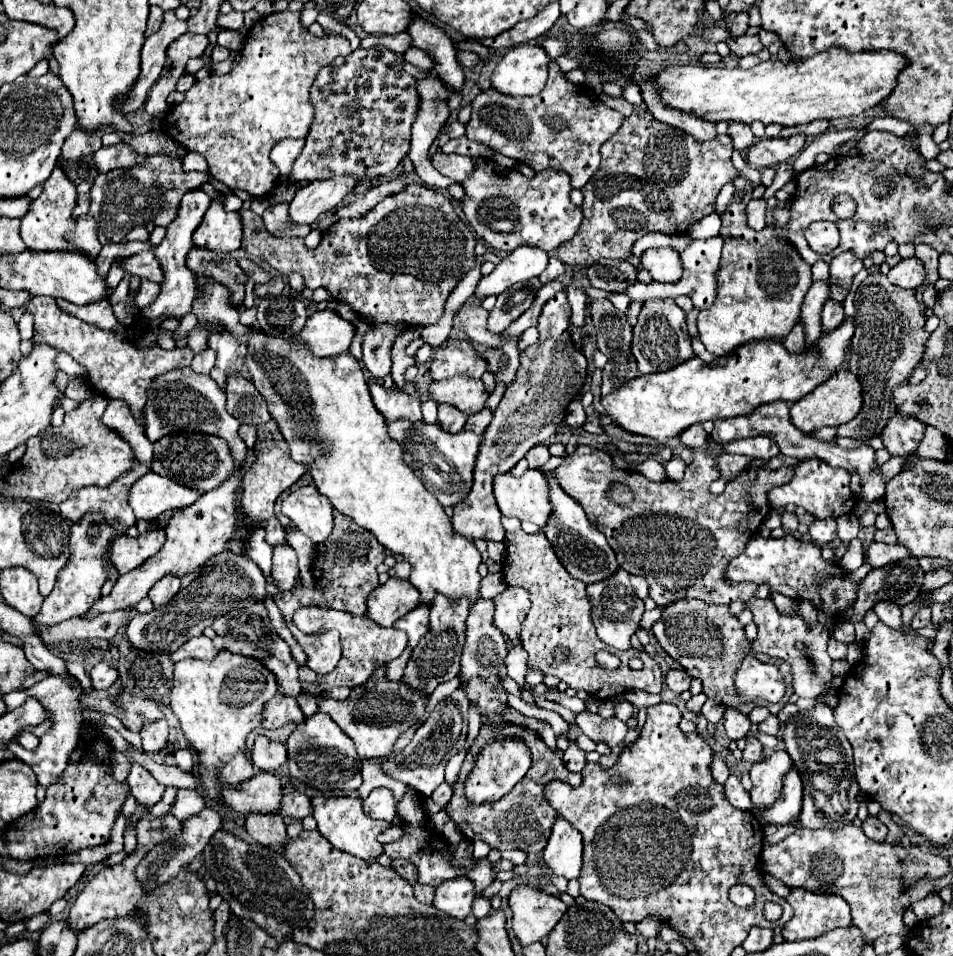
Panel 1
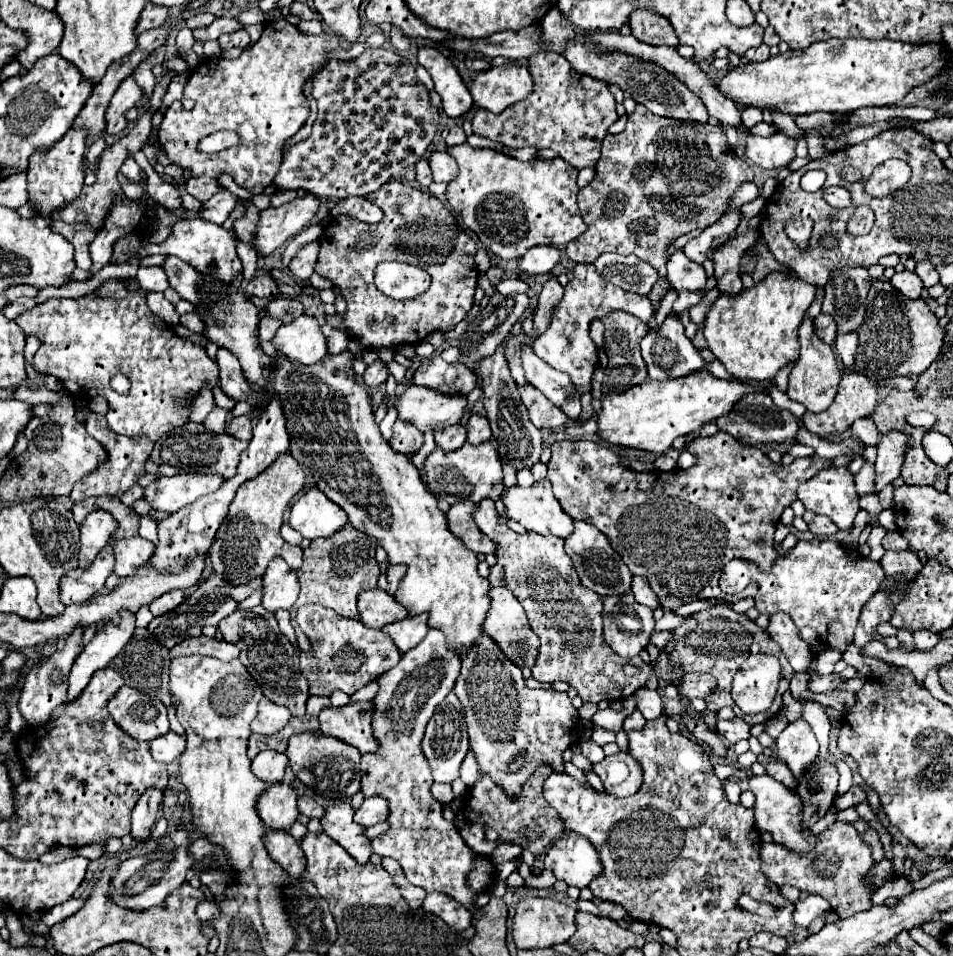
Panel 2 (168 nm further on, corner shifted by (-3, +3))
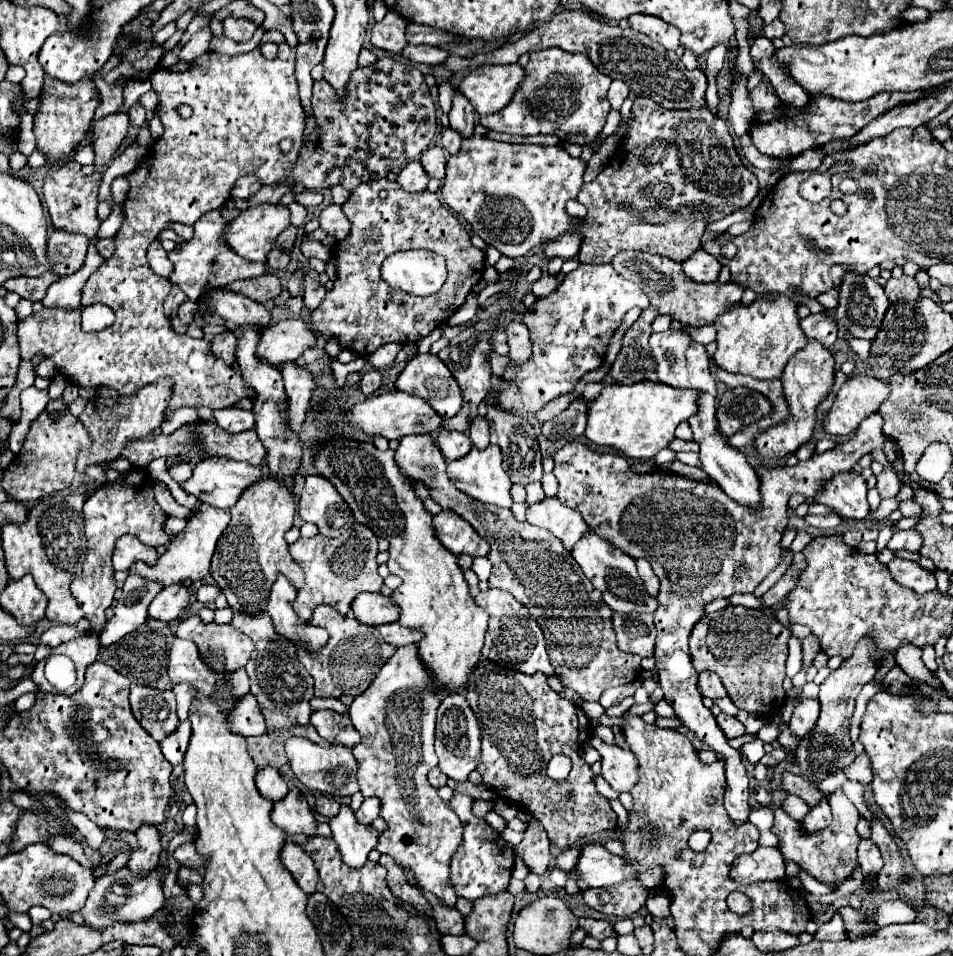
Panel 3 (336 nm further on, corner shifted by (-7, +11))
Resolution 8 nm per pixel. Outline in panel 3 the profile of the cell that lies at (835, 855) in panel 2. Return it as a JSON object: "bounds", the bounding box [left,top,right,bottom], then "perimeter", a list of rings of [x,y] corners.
{"bounds":[731,847,785,883],"perimeter":[[[757,847],[749,855],[741,855],[731,865],[731,879],[739,883],[781,881],[785,877],[783,855],[777,847]]]}

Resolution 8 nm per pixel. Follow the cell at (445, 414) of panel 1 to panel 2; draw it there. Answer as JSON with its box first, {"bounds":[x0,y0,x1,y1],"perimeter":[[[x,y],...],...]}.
{"bounds":[433,423,467,451],"perimeter":[[[461,423],[459,425],[449,425],[447,429],[437,429],[433,435],[435,435],[435,443],[443,451],[455,451],[467,441],[465,427]]]}

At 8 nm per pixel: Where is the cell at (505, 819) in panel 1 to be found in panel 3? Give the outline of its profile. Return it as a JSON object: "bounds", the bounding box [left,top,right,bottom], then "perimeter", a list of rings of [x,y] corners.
{"bounds":[515,821,549,875],"perimeter":[[[529,821],[529,827],[523,835],[523,841],[515,847],[517,855],[521,855],[523,863],[529,867],[531,873],[543,875],[549,869],[549,837],[547,833],[543,833],[543,827],[539,825],[539,821]]]}

